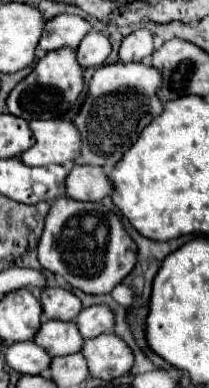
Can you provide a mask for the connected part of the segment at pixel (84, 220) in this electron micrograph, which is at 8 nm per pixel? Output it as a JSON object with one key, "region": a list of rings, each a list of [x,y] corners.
{"region":[[[59,197],[45,219],[37,251],[41,267],[61,275],[71,287],[89,295],[107,295],[131,273],[137,245],[123,229],[119,215],[111,209],[101,203],[75,203],[73,199]]]}

